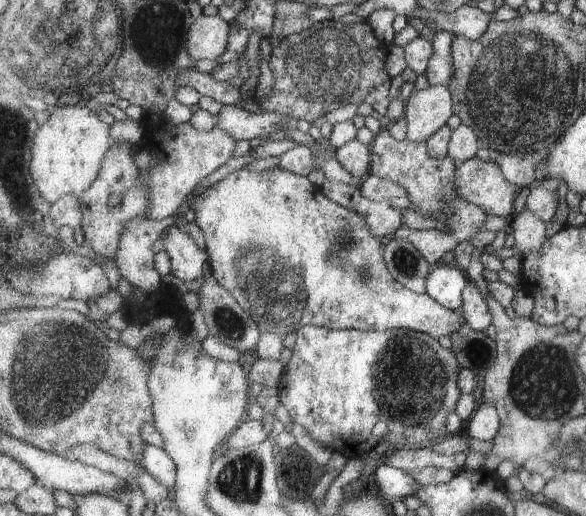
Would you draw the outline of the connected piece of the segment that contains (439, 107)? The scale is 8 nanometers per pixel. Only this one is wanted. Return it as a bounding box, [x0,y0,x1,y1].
[404,85,455,143]

